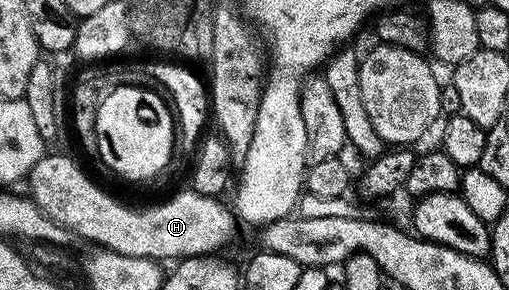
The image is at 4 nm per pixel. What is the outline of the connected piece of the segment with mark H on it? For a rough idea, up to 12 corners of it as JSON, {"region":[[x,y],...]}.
{"region":[[46,152],[28,196],[90,246],[119,255],[214,254],[224,200],[182,193],[132,209]]}

